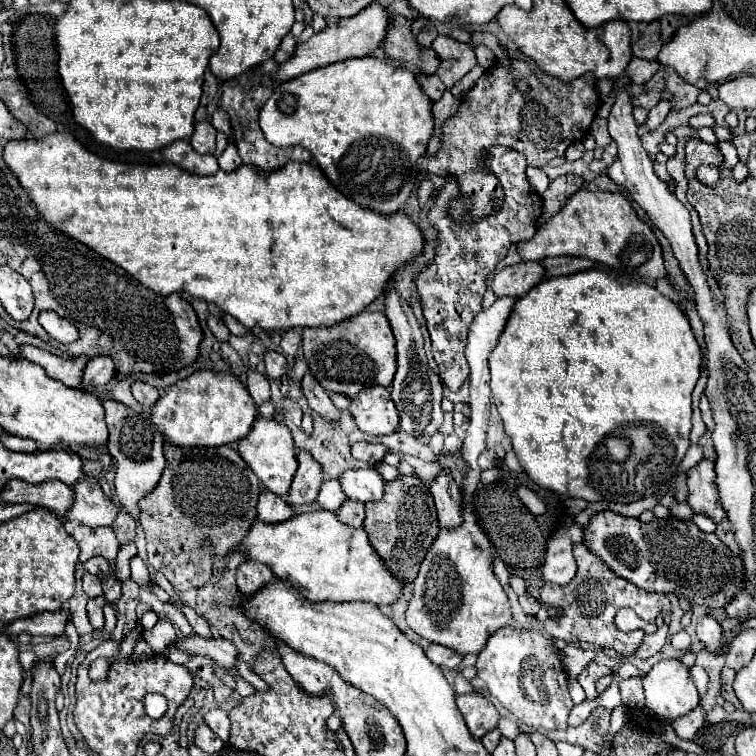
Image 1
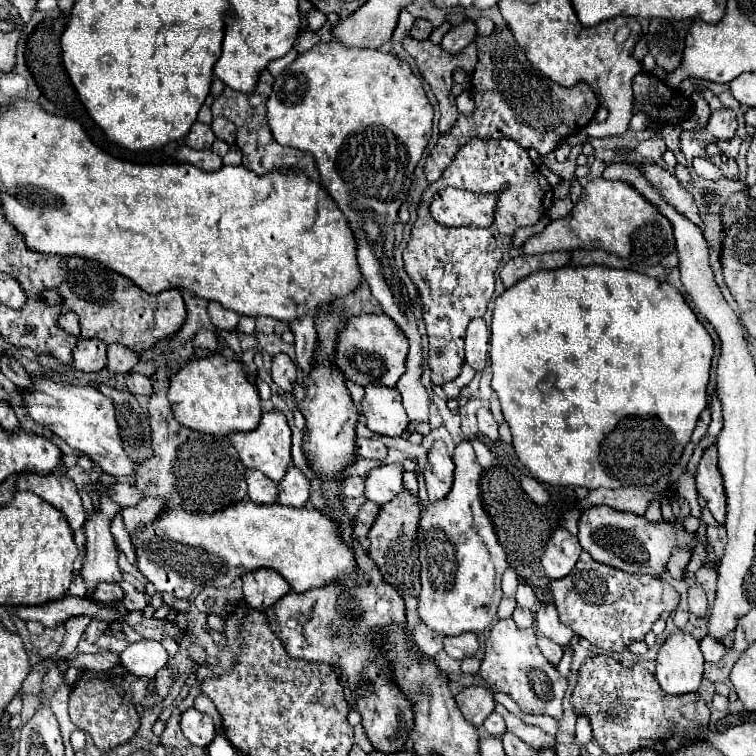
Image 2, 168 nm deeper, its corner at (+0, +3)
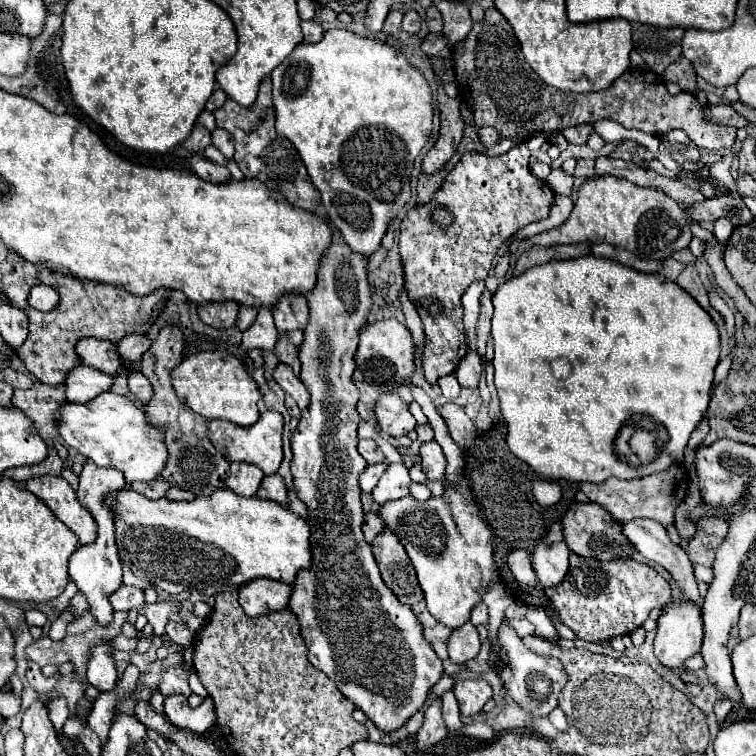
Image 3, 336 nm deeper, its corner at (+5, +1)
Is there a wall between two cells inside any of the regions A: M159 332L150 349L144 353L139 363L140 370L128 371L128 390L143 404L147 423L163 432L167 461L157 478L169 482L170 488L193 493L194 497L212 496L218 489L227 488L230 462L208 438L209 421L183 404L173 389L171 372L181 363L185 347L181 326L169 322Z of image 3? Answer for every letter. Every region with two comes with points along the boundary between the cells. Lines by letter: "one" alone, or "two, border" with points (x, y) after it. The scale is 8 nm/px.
A: two, border (140, 370), (150, 383), (152, 389), (150, 399), (143, 405)

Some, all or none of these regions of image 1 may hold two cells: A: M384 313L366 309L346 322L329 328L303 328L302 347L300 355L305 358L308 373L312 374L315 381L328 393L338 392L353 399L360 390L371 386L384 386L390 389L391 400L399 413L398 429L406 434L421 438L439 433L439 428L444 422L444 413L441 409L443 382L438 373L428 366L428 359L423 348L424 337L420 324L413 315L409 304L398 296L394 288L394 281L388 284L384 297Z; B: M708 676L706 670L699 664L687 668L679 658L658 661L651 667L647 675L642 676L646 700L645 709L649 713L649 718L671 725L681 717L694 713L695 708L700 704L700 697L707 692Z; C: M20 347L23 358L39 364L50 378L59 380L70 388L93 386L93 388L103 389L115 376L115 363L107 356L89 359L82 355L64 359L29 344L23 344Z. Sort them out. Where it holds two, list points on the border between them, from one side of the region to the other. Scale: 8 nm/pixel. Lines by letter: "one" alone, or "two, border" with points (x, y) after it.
A: two, border (384, 313), (395, 339), (395, 372), (389, 387)
B: two, border (688, 668), (689, 676), (700, 696)
C: two, border (90, 359), (82, 369), (81, 386)

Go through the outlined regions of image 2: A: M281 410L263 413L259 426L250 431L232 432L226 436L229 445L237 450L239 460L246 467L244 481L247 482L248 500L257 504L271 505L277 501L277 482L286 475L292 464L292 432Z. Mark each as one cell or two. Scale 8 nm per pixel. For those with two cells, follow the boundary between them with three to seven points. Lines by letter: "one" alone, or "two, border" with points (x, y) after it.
A: two, border (246, 468), (257, 468), (276, 483)

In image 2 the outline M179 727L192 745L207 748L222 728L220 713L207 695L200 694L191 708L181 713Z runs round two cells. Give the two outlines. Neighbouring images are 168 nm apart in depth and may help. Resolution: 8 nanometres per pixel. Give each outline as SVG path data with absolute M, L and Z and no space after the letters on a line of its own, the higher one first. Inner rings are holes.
M200 694L198 697L196 697L192 706L197 711L206 713L206 715L209 715L211 718L213 718L217 730L222 728L220 713L217 711L217 708L213 702L211 702L211 699L207 697L207 695Z
M193 706L180 715L179 727L185 738L197 747L207 748L218 732L214 719Z

